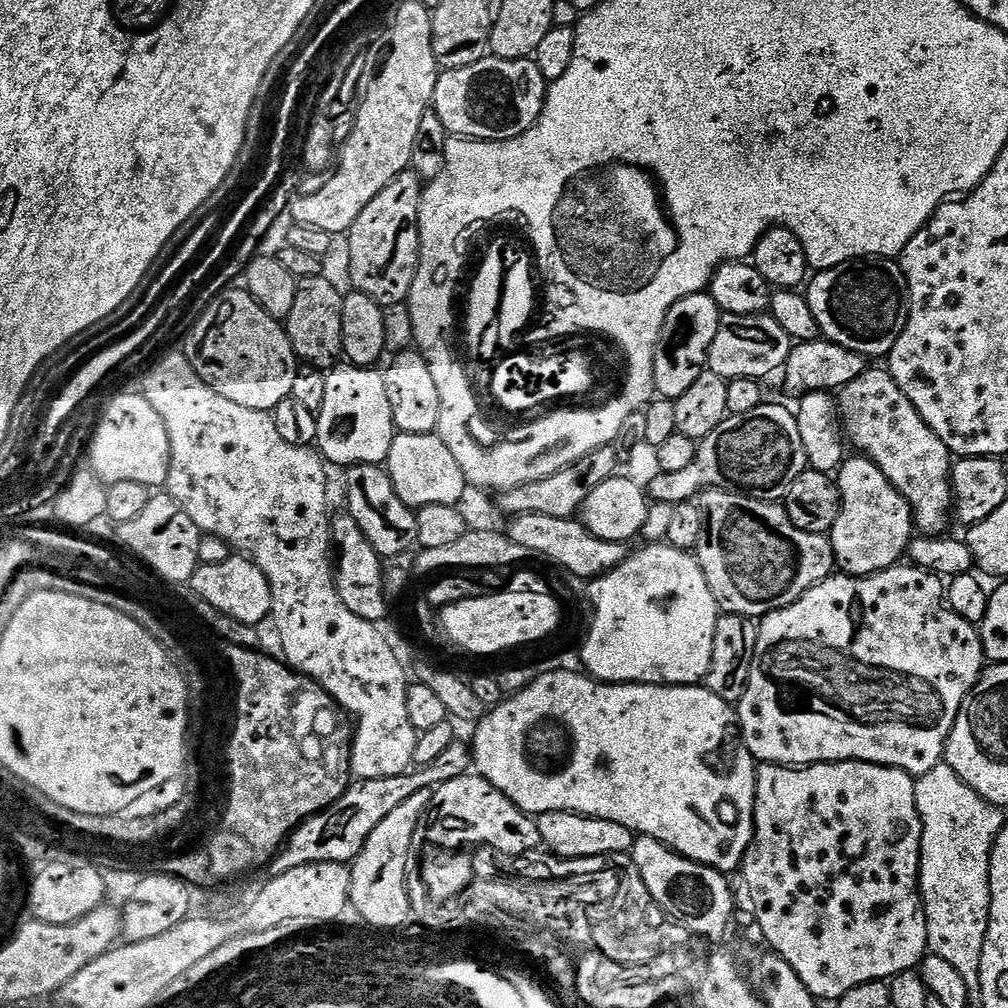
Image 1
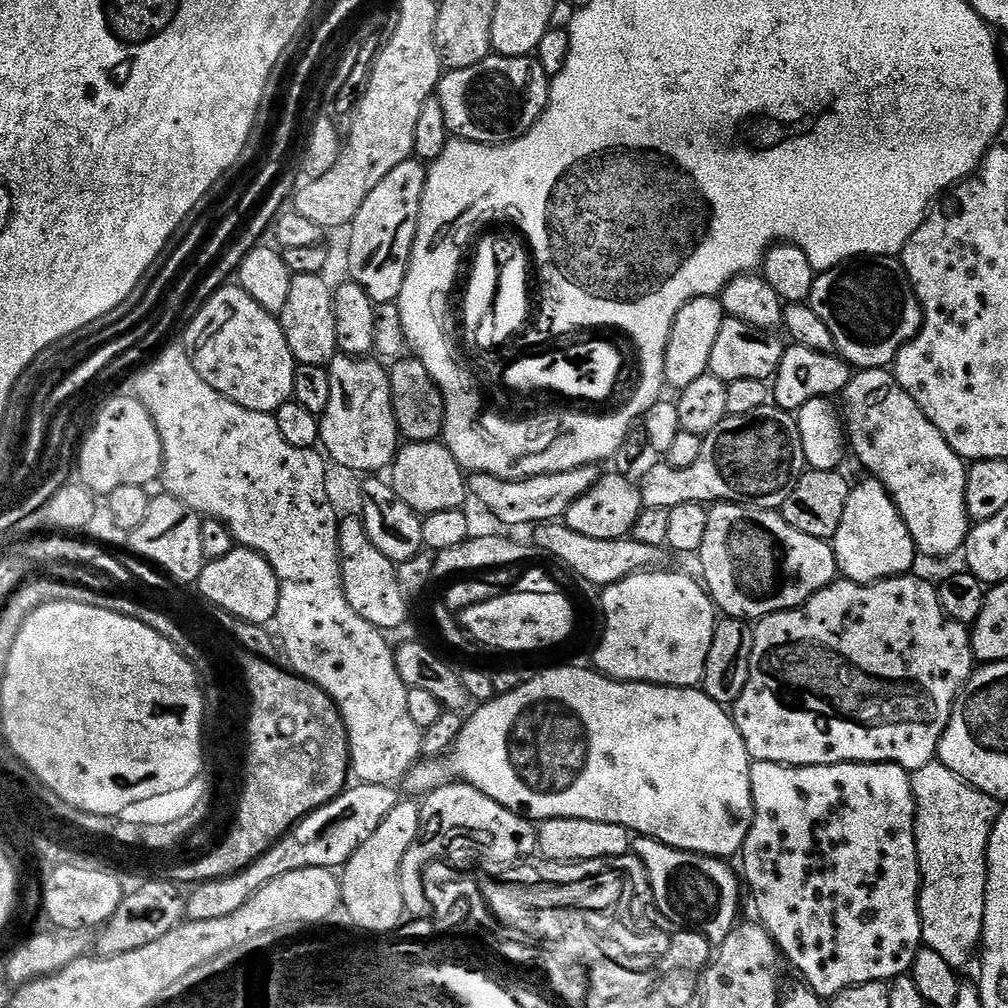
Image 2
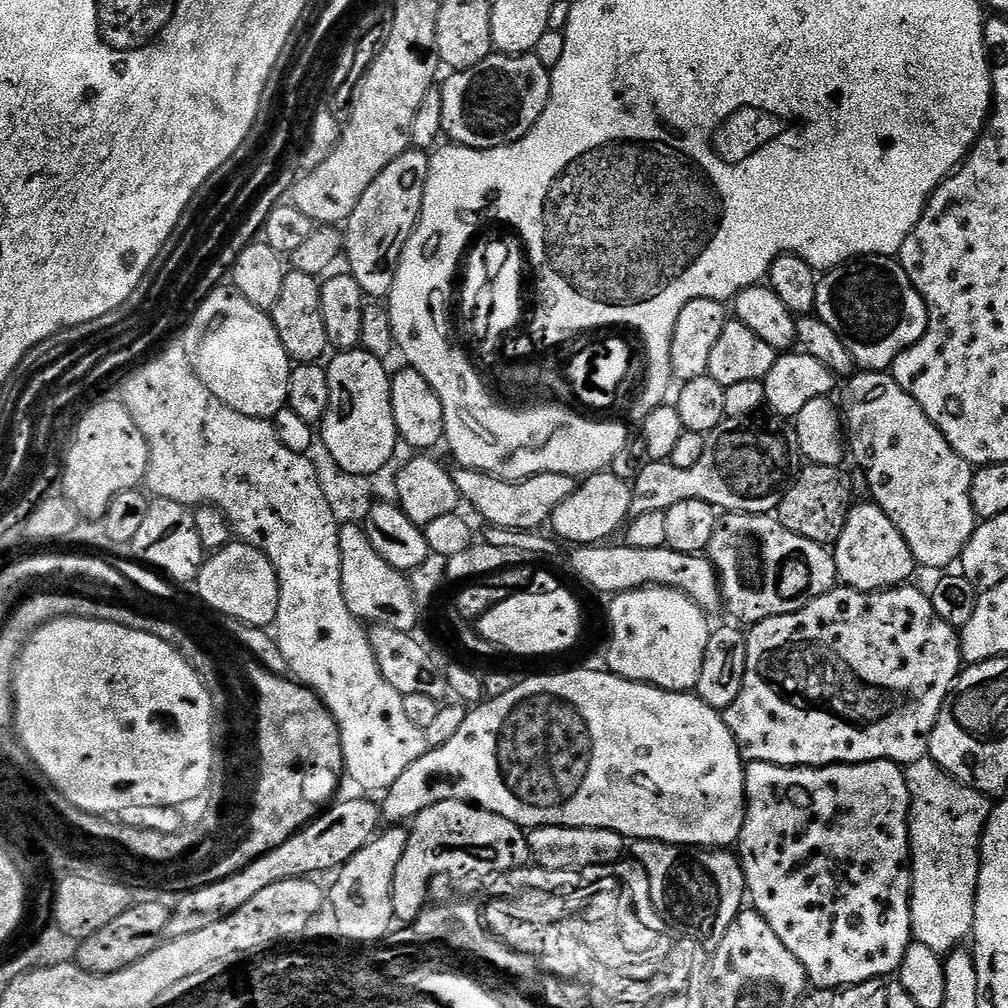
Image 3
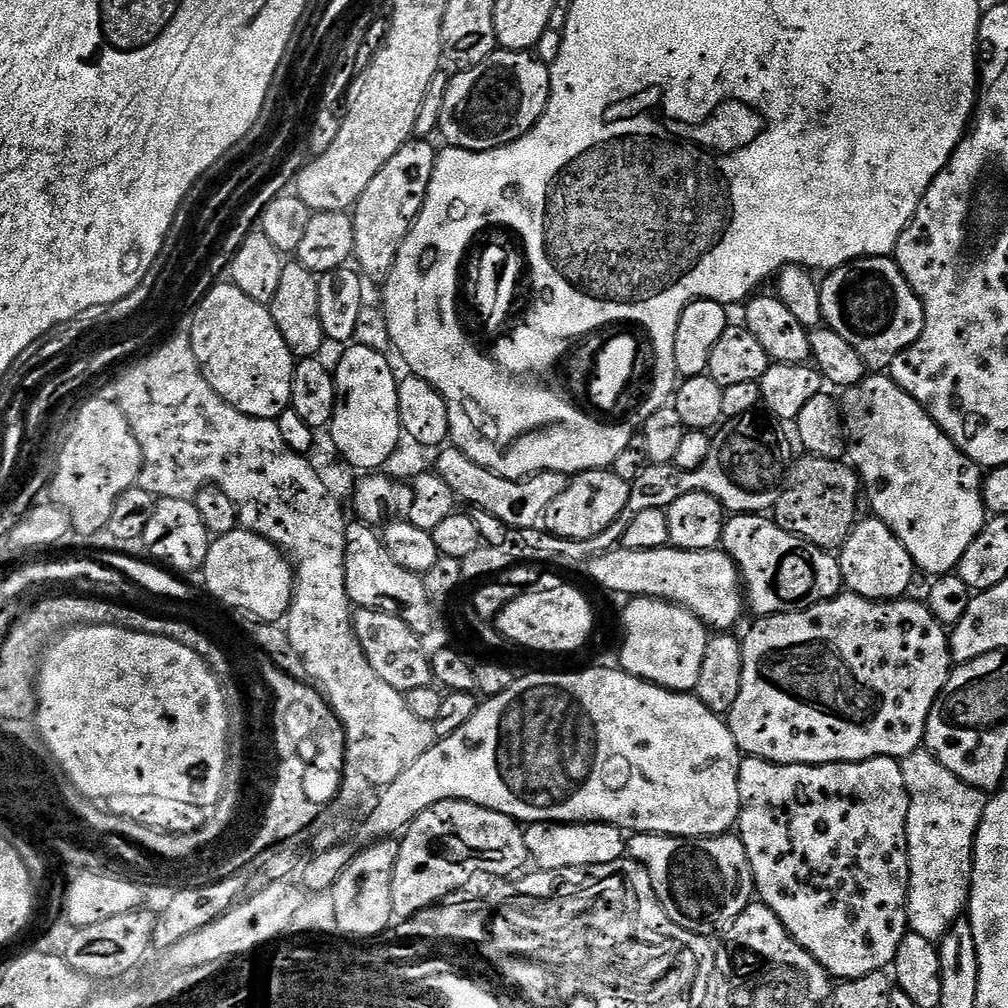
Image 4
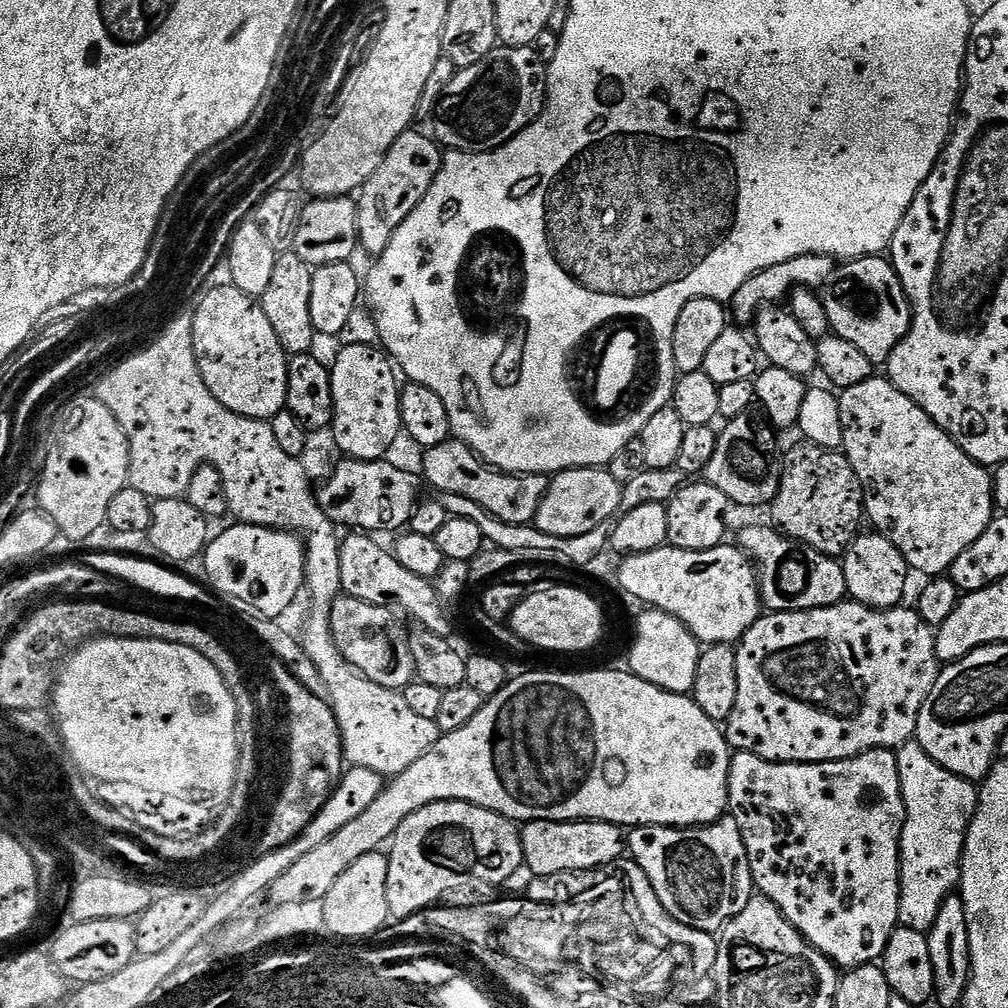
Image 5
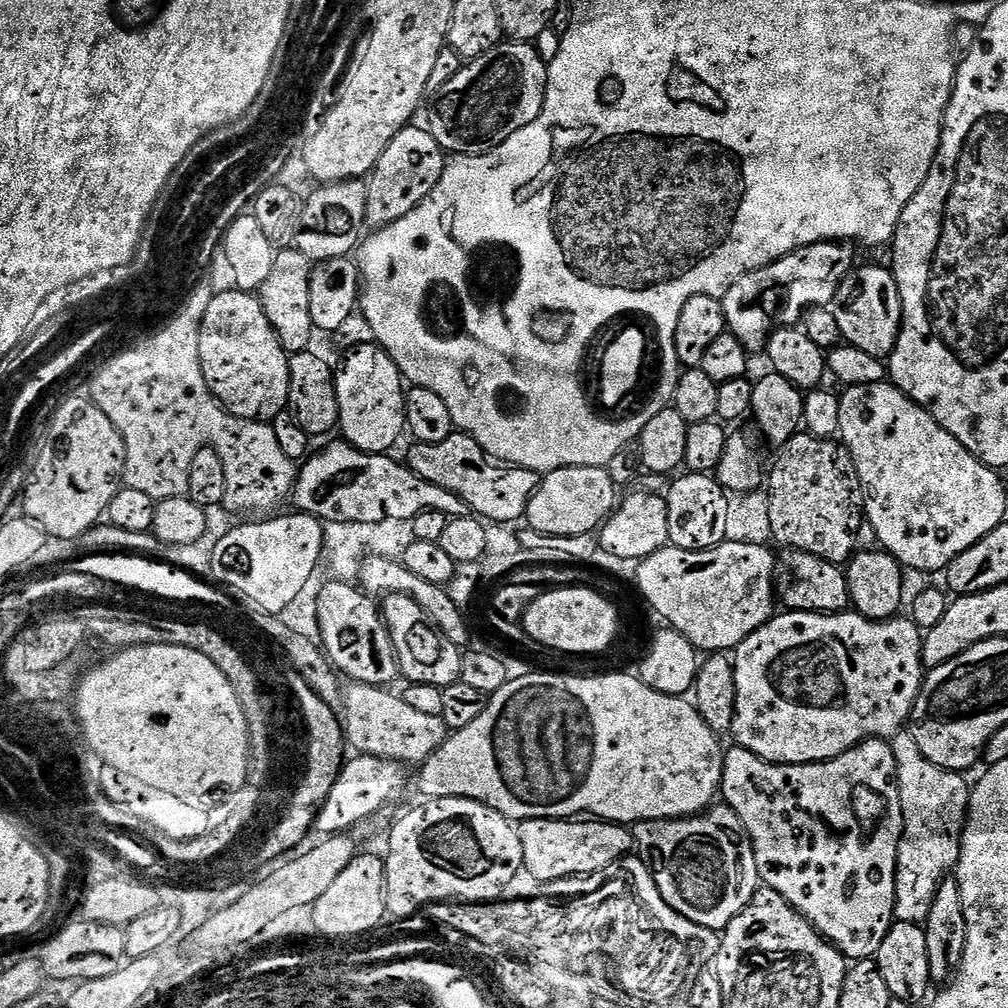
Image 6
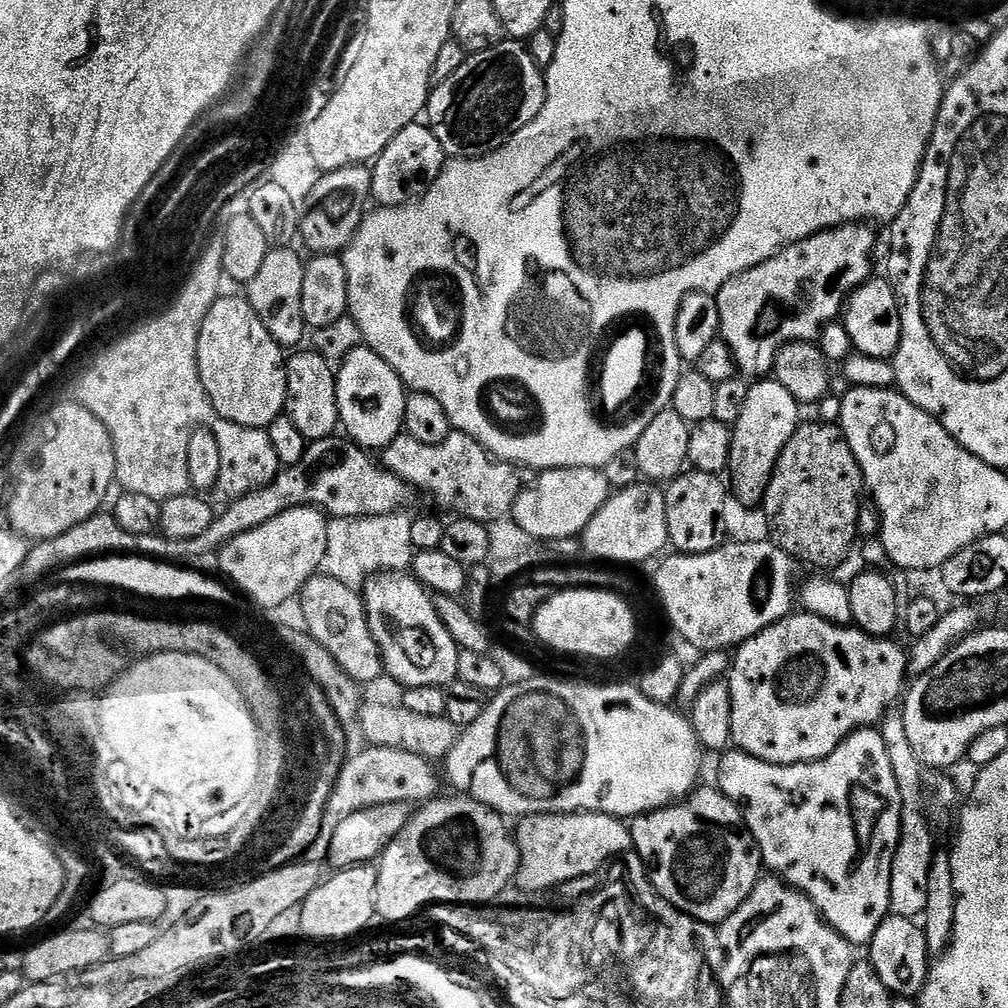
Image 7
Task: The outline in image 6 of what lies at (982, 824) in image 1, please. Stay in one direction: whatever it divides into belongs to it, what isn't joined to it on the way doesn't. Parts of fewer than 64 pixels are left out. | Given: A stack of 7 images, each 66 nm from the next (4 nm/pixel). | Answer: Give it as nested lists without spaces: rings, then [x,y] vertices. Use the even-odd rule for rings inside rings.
[[[905,730],[892,737],[892,749],[894,750],[894,762],[896,763],[896,781],[900,791],[900,801],[902,802],[902,818],[904,819],[904,833],[898,846],[898,866],[896,867],[896,920],[901,924],[919,924],[923,925],[930,914],[930,908],[934,906],[934,898],[938,894],[941,884],[949,879],[950,873],[955,869],[960,861],[960,843],[964,837],[964,823],[968,820],[968,805],[972,803],[972,788],[970,784],[964,781],[965,777],[959,772],[951,772],[926,758],[922,750],[918,750],[918,742],[912,736],[911,731]]]

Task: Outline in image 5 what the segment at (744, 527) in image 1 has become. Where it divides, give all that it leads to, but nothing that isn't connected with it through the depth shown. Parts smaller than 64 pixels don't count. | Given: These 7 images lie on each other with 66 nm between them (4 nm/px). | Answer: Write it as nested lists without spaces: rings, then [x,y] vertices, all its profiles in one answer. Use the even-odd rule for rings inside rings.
[[[752,524],[749,528],[744,528],[740,532],[740,540],[738,540],[739,547],[751,557],[753,561],[758,565],[759,573],[759,585],[760,590],[763,593],[763,607],[768,612],[805,612],[806,610],[814,610],[815,608],[825,608],[826,606],[834,606],[835,604],[841,603],[848,596],[848,587],[846,586],[846,574],[844,573],[843,563],[839,559],[822,554],[818,550],[814,550],[810,546],[805,544],[799,544],[797,540],[791,540],[788,536],[784,535],[783,532],[777,530],[775,527],[767,526],[763,528],[760,524]]]

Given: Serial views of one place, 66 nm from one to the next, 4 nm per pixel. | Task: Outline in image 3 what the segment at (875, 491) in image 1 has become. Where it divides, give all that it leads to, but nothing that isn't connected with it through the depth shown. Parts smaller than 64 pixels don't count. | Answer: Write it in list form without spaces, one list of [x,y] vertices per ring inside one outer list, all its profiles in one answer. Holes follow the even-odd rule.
[[[856,502],[849,508],[846,526],[834,545],[834,555],[839,583],[859,592],[882,592],[885,588],[907,585],[917,567],[906,538],[898,534],[898,526],[873,502]]]

